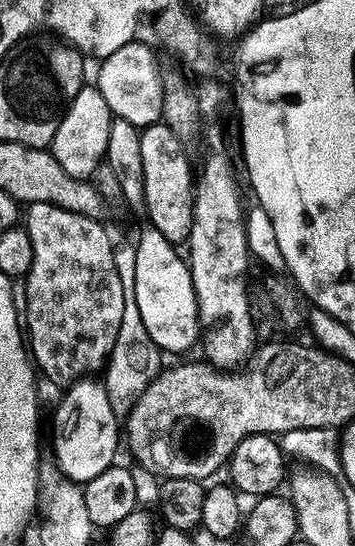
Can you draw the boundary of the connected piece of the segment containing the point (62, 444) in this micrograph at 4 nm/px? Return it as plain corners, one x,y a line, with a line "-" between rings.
95,379
74,382
66,390
67,397
55,409
55,454
53,460
71,481
86,483
97,479
101,471
116,464
115,452
121,445
121,421
109,405
104,386

